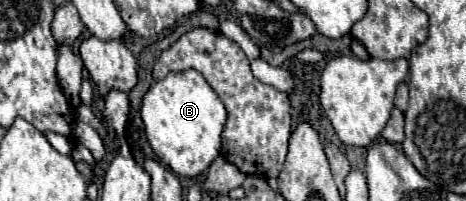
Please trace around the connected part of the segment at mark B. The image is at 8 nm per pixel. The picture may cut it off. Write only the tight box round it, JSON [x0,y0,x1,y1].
[140,71,226,177]

